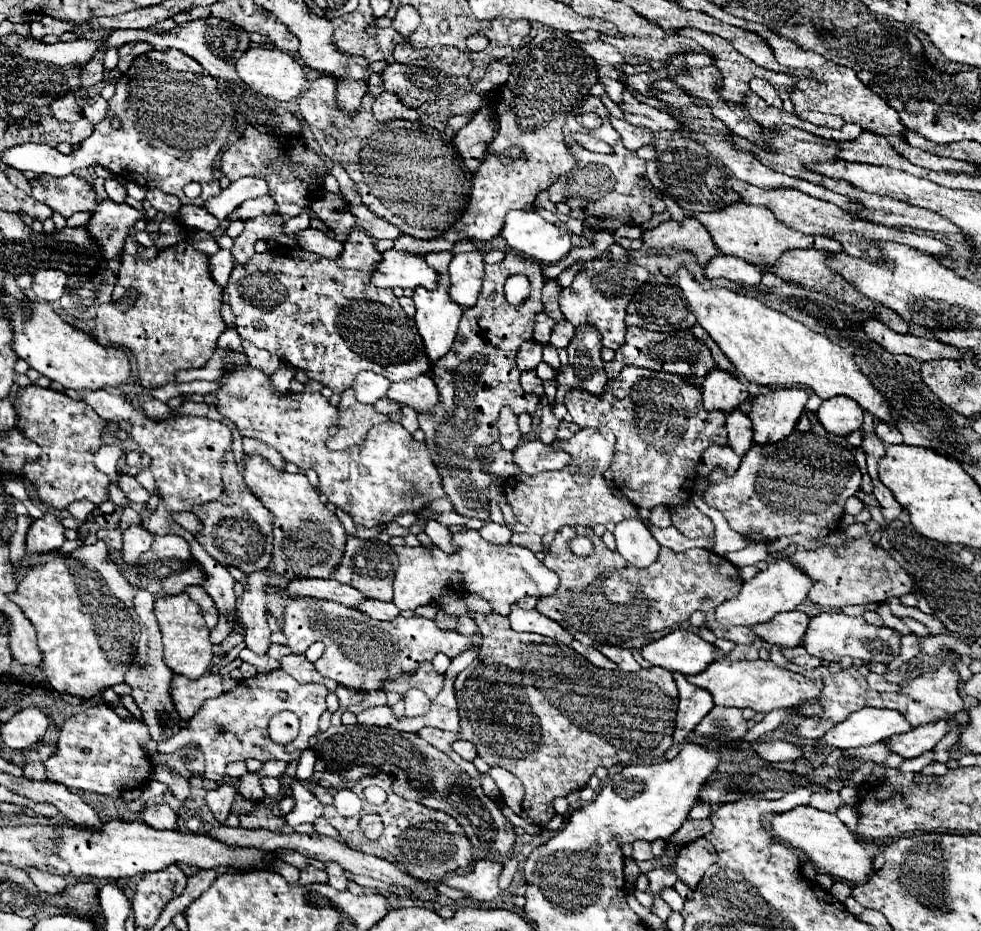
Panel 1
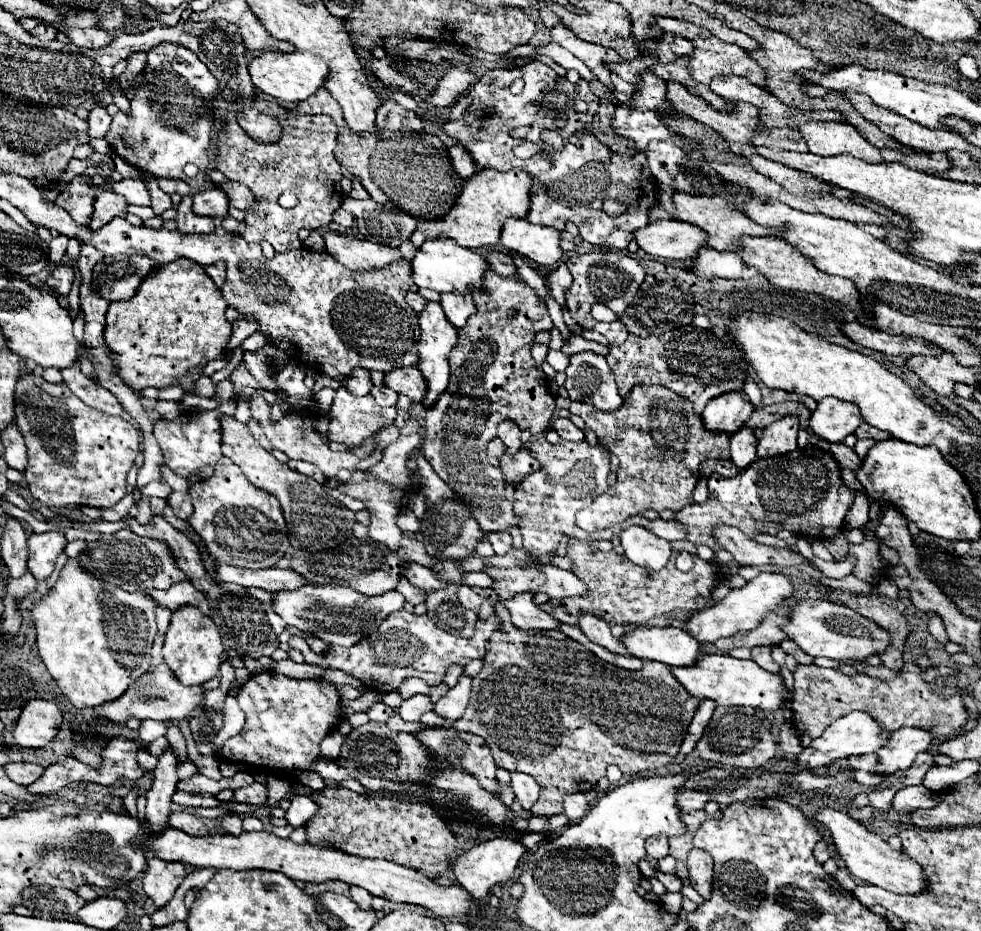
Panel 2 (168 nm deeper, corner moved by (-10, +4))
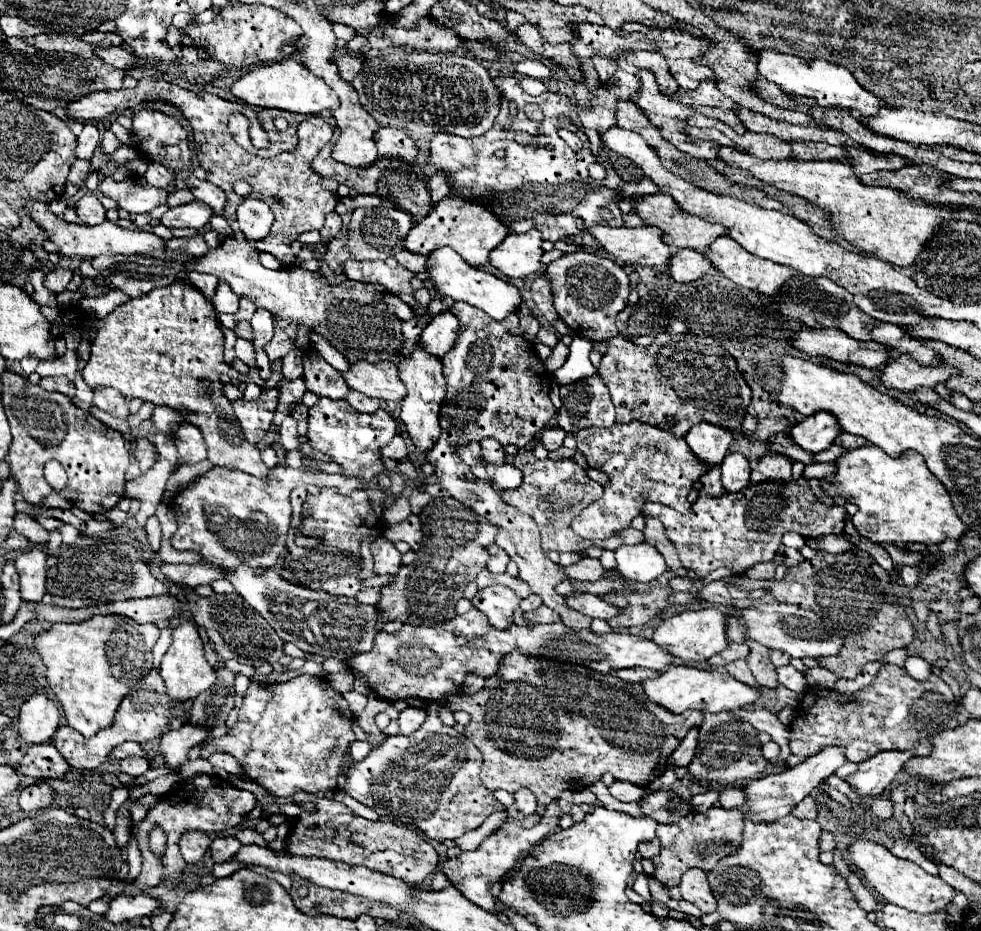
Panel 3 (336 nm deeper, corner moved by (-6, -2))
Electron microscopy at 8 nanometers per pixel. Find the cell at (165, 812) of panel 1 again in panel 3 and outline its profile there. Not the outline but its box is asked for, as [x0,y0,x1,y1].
[180,832,212,864]

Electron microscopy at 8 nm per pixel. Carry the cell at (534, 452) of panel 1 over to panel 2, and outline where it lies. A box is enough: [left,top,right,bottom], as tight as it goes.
[500,450,540,484]

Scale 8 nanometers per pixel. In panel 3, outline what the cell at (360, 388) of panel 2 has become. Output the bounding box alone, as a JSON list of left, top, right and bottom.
[304,352,350,400]

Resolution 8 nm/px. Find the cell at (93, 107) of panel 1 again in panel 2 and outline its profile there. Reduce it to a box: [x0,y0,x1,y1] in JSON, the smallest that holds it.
[88,106,112,138]

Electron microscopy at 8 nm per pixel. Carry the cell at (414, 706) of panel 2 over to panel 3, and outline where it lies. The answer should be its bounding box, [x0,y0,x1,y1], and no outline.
[398,706,426,736]

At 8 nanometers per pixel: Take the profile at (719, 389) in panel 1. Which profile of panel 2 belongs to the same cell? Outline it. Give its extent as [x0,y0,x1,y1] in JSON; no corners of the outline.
[702,390,754,432]

